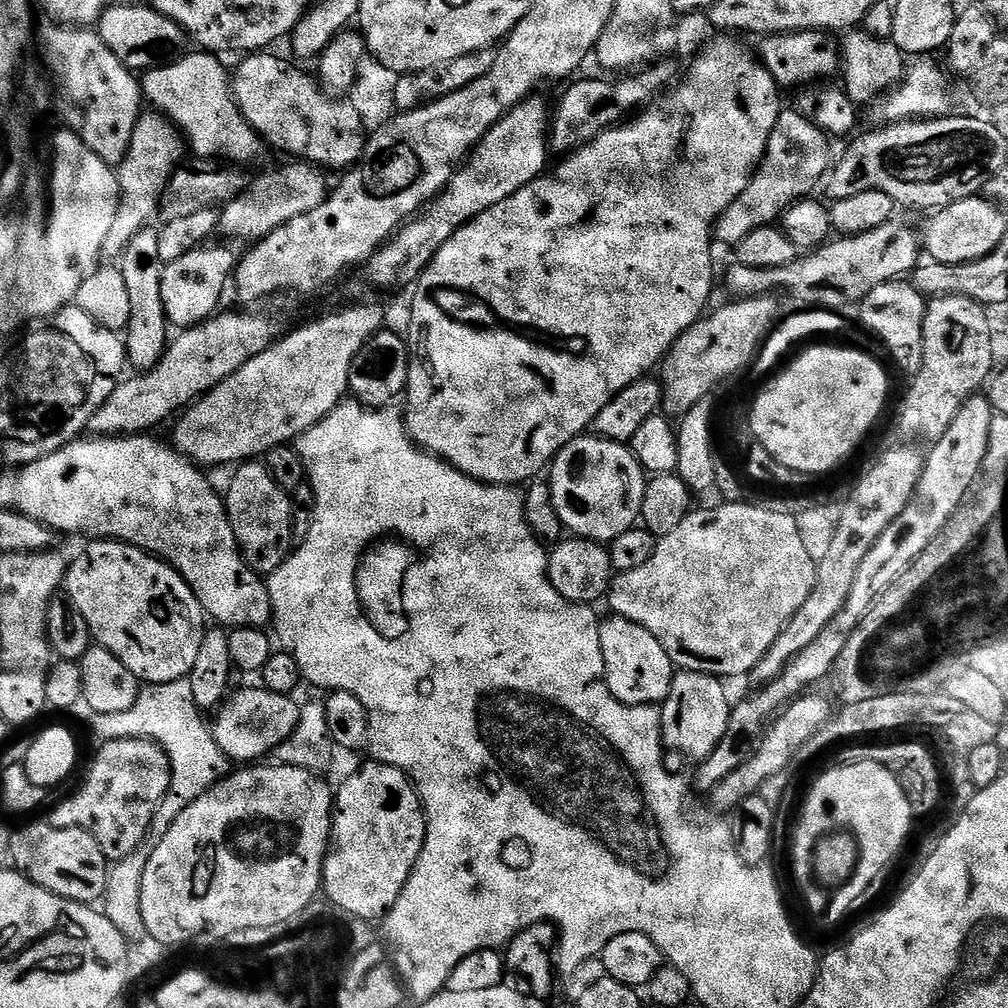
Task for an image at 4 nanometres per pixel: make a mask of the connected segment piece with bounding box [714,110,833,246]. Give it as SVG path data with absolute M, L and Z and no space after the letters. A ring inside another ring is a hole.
M799 110L781 111L778 122L770 134L764 160L756 169L756 175L734 198L734 202L720 216L716 223L715 239L724 244L739 246L754 230L775 225L787 212L788 207L799 200L811 197L816 187L829 175L832 152L828 149L830 136L808 120ZM828 159L829 164L828 164ZM821 179L821 180L820 180Z

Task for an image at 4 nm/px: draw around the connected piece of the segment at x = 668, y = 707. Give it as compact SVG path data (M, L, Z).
M677 671L672 677L672 689L664 699L660 708L660 729L664 734L664 747L669 753L677 752L680 756L689 756L692 762L707 760L710 754L722 742L732 717L733 701L728 701L728 692L724 689L725 681L718 676L711 676L705 672Z

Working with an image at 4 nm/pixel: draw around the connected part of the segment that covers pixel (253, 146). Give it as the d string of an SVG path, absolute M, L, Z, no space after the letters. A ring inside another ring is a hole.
M197 50L198 52L194 53L193 56L191 54L185 54L180 57L179 60L173 60L171 64L166 64L158 68L153 68L151 71L147 73L146 76L146 96L149 101L152 100L157 104L159 111L164 113L176 126L183 131L183 133L187 136L187 139L190 143L190 148L196 151L195 155L200 158L215 158L221 162L231 162L237 166L245 166L244 164L248 164L251 160L256 160L260 156L260 151L266 147L265 141L262 139L262 136L259 132L256 131L255 128L252 127L251 124L248 123L248 119L244 116L243 110L241 110L240 105L236 101L236 97L234 95L234 84L230 79L230 72L227 72L224 69L224 64L219 55L209 54L204 50Z

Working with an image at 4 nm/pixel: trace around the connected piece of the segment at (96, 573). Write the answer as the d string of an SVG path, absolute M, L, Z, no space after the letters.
M96 540L89 544L92 545L88 553L71 565L66 577L66 592L69 592L71 603L85 615L93 641L110 650L110 654L120 659L122 666L145 685L170 683L191 676L194 662L198 662L198 650L202 650L206 613L183 574L160 557L122 540Z

